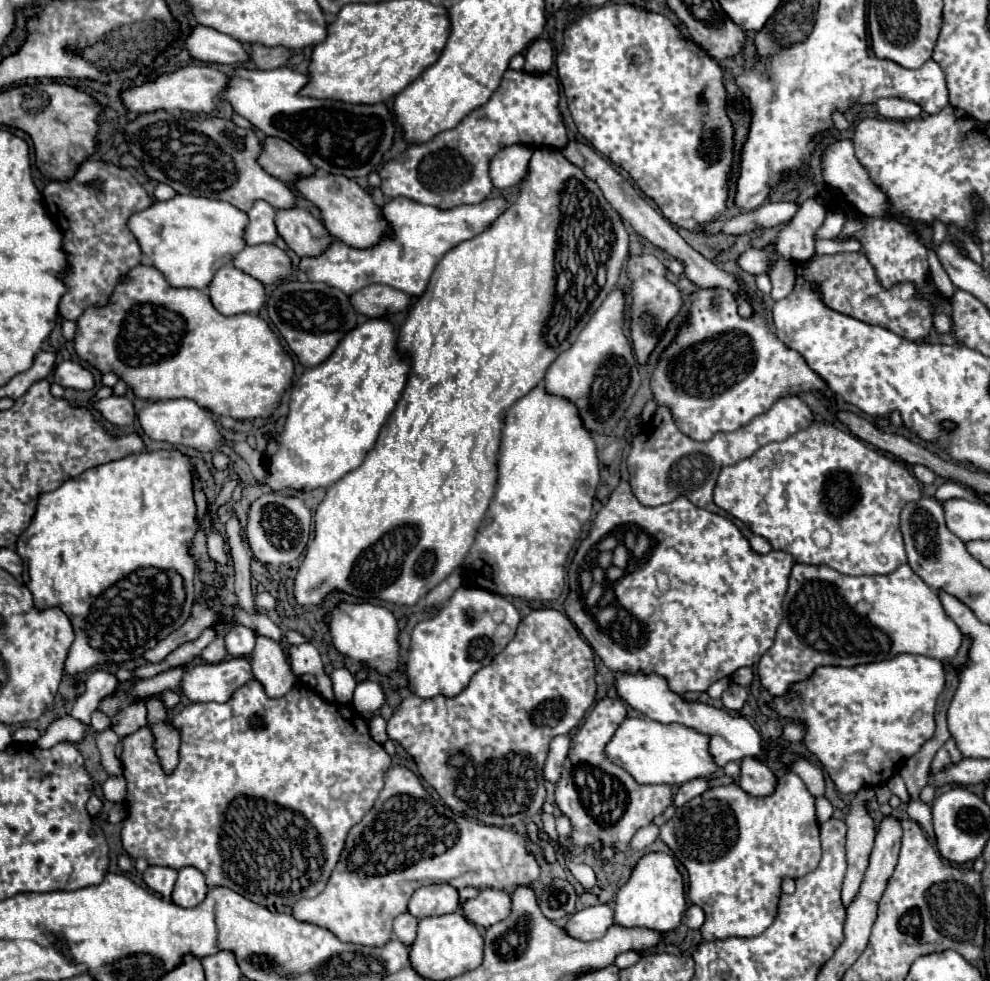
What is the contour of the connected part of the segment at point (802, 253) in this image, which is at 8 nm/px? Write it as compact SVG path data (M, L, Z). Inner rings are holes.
M814 198L802 202L792 222L776 238L778 252L794 262L806 262L814 254L814 232L820 228L822 220L820 202Z

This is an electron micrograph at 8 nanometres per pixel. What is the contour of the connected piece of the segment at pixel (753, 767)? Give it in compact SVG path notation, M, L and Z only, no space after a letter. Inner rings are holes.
M746 757L741 763L740 788L750 796L770 796L776 790L774 772L756 758Z

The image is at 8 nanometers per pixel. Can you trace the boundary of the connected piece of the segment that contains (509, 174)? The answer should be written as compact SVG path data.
M510 146L498 152L490 162L492 184L500 190L520 184L528 176L528 162L532 158L532 148Z

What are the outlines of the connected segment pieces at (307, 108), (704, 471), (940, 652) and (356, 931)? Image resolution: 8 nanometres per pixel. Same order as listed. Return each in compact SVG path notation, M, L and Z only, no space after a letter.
M286 66L276 68L276 70L248 70L248 68L238 68L236 76L230 78L230 88L226 88L224 100L232 104L232 108L248 118L258 130L262 130L266 136L282 138L306 156L310 156L312 164L330 174L342 174L346 178L360 178L368 176L380 164L384 162L386 152L390 152L394 144L394 134L396 134L396 120L392 112L386 108L386 104L346 104L346 102L336 102L336 100L316 100L308 96L300 96L300 90L308 84L308 76L300 74L296 70L290 70Z
M782 396L772 404L768 412L756 416L736 432L722 432L708 442L696 442L678 430L668 406L658 406L650 422L646 422L642 430L632 438L632 450L626 460L632 494L644 506L660 506L678 496L686 496L698 508L706 508L714 514L732 520L732 516L726 510L718 508L712 500L712 490L716 486L720 470L724 466L736 464L752 456L756 450L760 450L770 442L778 442L792 436L794 432L810 426L812 420L814 420L812 410L804 400L800 400L798 396Z
M794 564L784 598L784 618L772 648L762 656L758 674L762 686L774 696L784 696L792 684L806 680L820 666L858 666L892 660L898 654L922 654L936 660L952 660L962 644L962 632L942 608L938 594L908 566L886 576L846 576L826 566Z
M392 766L386 772L386 784L374 802L372 810L356 824L346 838L344 850L326 888L314 898L302 898L294 904L294 916L302 922L318 924L334 932L342 942L362 944L362 946L384 946L392 936L392 922L394 916L406 912L410 896L414 890L434 884L434 882L448 882L452 886L466 888L474 886L482 888L496 888L510 892L518 884L530 884L536 880L536 860L526 852L526 844L522 836L516 832L486 826L476 820L468 820L456 812L452 812L444 802L434 800L418 780L414 772L404 766Z

